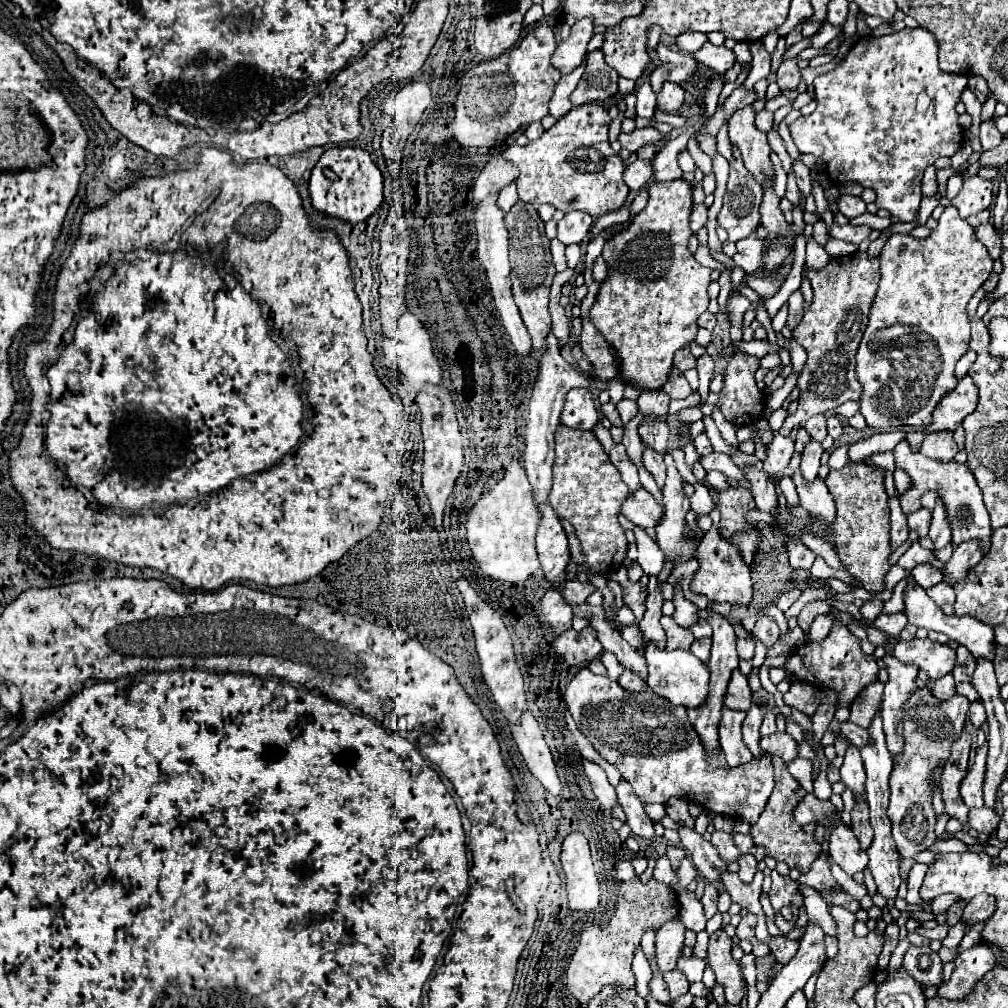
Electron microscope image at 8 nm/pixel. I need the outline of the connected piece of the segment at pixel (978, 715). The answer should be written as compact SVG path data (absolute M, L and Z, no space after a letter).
M970 703L970 721L974 723L974 727L982 727L982 723L986 721L986 711L982 707L982 703Z

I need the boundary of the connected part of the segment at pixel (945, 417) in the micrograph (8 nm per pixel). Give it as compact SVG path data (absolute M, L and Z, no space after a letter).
M966 375L958 381L958 387L942 399L938 411L934 411L934 419L926 431L956 431L956 427L976 409L978 403L978 389L974 387L972 379Z

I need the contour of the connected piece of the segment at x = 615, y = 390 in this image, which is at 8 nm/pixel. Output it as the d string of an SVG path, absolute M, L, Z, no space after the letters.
M615 378L607 381L607 383L609 385L608 392L610 395L610 402L617 405L617 403L623 398L625 384L621 381L619 382Z

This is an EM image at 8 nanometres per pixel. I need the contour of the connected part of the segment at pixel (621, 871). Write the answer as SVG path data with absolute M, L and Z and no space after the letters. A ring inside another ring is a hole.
M620 861L616 865L614 879L608 881L606 887L608 887L608 891L602 891L602 907L596 909L594 913L584 913L584 917L582 917L590 927L584 925L582 943L578 943L580 947L576 949L576 953L570 959L568 969L566 969L568 989L578 999L578 1003L584 1003L584 1005L602 989L602 985L616 983L622 987L634 987L634 973L630 969L630 963L634 957L634 949L638 947L644 931L648 927L658 929L662 923L678 917L676 893L668 885L658 883L654 879L650 879L646 885L640 883L630 861ZM668 905L672 905L670 919L668 919Z

